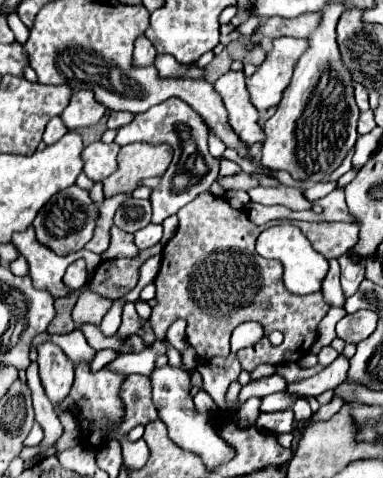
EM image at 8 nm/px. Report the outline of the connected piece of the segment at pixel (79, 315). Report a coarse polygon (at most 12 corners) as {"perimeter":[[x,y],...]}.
{"perimeter":[[92,291],[80,295],[72,317],[100,323],[112,301]]}

